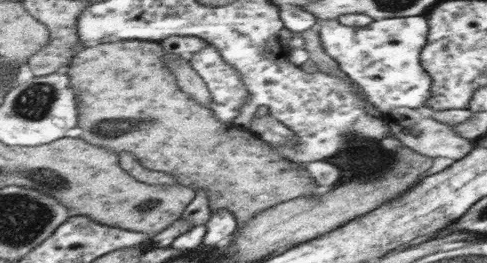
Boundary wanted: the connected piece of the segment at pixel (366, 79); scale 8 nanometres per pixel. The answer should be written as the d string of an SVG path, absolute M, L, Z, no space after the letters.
M427 16L372 20L365 27L347 27L338 19L317 18L317 23L324 51L384 116L398 107L420 109L430 101L432 79L421 63L421 53L429 39Z

